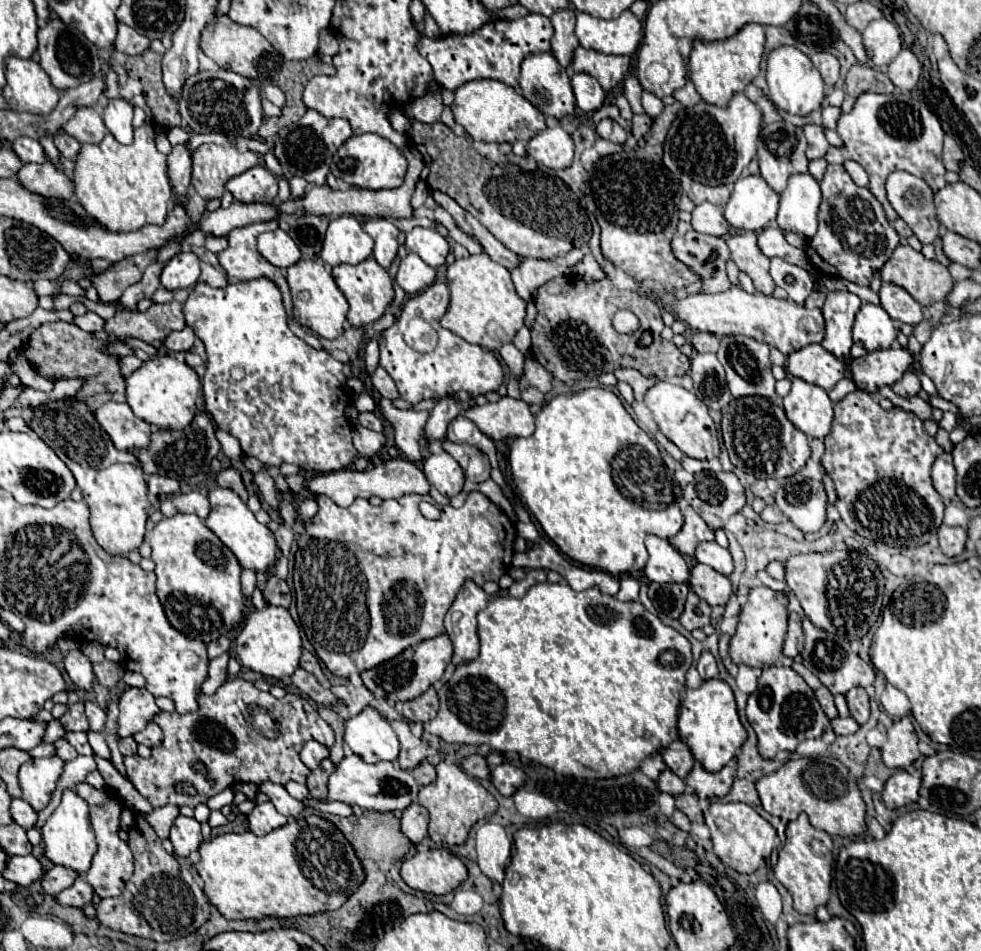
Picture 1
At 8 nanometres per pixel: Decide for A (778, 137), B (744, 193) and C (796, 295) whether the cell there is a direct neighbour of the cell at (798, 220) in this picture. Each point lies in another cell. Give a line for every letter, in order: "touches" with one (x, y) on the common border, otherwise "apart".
A: touches (789, 178)
B: touches (777, 209)
C: apart

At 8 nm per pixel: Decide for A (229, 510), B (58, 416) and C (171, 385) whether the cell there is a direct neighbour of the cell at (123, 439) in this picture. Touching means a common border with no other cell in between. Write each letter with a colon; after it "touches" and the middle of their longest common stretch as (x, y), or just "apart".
A: apart
B: touches (107, 434)
C: touches (138, 416)

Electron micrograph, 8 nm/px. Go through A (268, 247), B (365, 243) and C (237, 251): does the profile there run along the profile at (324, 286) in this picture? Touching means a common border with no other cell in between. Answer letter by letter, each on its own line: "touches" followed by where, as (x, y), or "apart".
A: touches (293, 263)
B: touches (324, 263)
C: touches (289, 294)

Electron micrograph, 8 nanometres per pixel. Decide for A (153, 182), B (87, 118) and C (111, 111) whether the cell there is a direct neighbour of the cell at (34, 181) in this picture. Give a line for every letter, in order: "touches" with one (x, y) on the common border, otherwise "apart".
A: touches (74, 188)
B: apart
C: apart

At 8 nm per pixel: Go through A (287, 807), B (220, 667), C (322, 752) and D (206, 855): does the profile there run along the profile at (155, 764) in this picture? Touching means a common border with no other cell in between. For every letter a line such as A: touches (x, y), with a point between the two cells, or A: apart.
A: touches (271, 782)
B: touches (215, 691)
C: touches (304, 744)
D: apart

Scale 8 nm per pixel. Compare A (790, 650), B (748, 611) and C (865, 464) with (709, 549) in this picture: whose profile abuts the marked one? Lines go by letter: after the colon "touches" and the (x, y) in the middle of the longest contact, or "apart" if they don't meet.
A: apart
B: apart
C: apart

